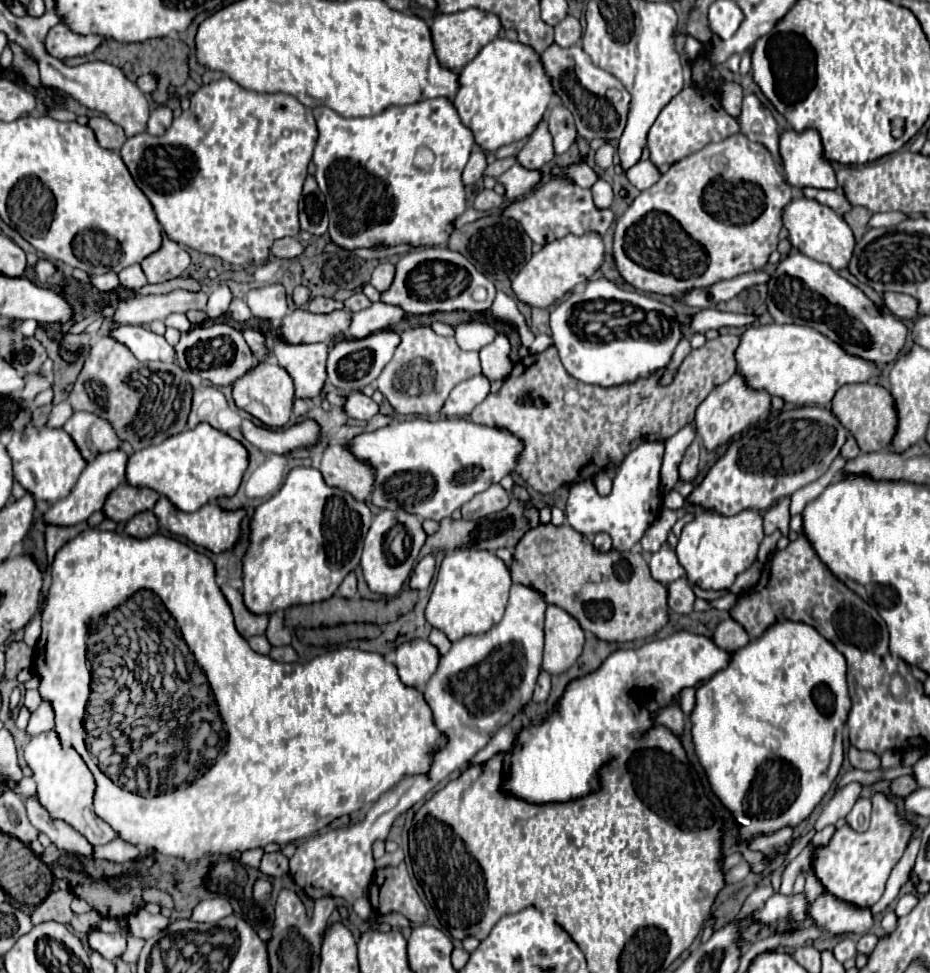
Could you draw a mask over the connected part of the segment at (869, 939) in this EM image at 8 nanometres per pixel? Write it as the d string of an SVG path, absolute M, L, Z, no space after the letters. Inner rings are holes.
M863 934L859 940L857 940L857 952L861 952L861 954L871 954L873 952L873 948L875 948L875 944L877 944L877 936L873 936L873 934Z

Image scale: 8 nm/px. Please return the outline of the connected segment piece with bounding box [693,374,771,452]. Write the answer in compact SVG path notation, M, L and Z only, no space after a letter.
M733 374L725 384L717 386L697 408L695 412L695 432L701 436L703 446L711 452L725 442L729 442L735 434L741 434L755 422L767 420L771 414L771 394L765 390L751 390L745 386L745 380L739 374Z

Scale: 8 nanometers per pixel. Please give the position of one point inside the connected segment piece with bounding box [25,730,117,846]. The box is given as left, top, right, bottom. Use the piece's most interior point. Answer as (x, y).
(65, 787)

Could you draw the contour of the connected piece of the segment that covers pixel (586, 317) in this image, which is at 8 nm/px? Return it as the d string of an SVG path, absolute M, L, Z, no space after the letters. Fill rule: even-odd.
M605 278L591 280L581 292L573 292L569 300L561 302L551 312L551 332L553 332L551 334L553 344L559 350L559 358L565 370L573 378L597 386L617 386L623 382L633 382L641 376L649 376L651 372L669 364L671 354L677 342L681 340L679 320L671 306L641 296L637 292L621 290ZM599 302L603 304L599 306L601 310L593 308L593 304ZM611 302L619 302L627 308L637 308L637 322L609 328L607 324L597 320L597 316L601 314L591 314L591 312L605 312L607 304ZM637 324L647 324L647 334L639 334ZM587 338L601 338L601 340L587 340Z

